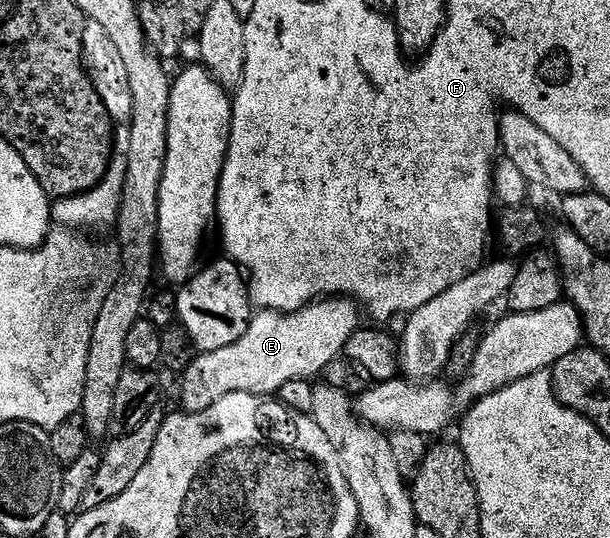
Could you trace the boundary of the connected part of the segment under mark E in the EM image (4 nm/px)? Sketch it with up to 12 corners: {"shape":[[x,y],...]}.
{"shape":[[357,301],[258,310],[181,371],[188,414],[314,380],[360,328]]}

